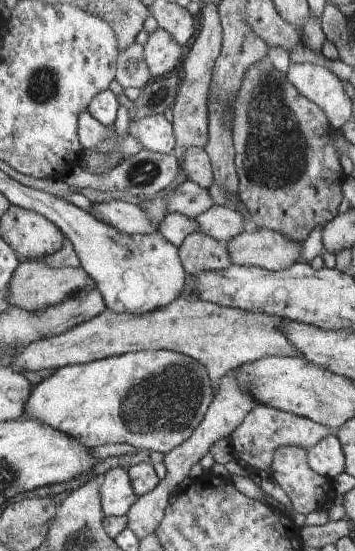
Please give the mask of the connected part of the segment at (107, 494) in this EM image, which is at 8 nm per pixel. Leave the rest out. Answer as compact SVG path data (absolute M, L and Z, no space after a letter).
M111 468L103 475L103 480L101 501L105 518L127 515L139 498L133 488L128 468Z

